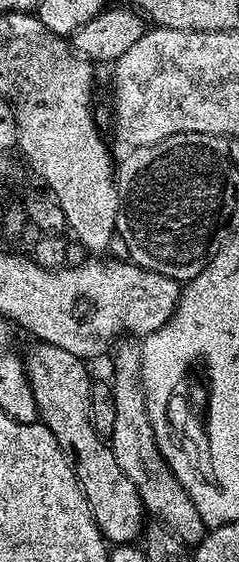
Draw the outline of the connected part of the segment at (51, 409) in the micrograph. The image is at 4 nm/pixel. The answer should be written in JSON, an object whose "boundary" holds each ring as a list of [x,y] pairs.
{"boundary":[[[40,342],[32,346],[34,348],[24,353],[23,359],[40,423],[55,434],[55,442],[59,442],[63,454],[73,465],[101,535],[113,546],[134,543],[146,523],[147,513],[141,505],[139,490],[135,490],[135,482],[119,470],[112,447],[92,426],[91,377],[85,369],[88,368],[86,361],[75,354],[67,354],[67,350],[59,350],[59,346]]]}

